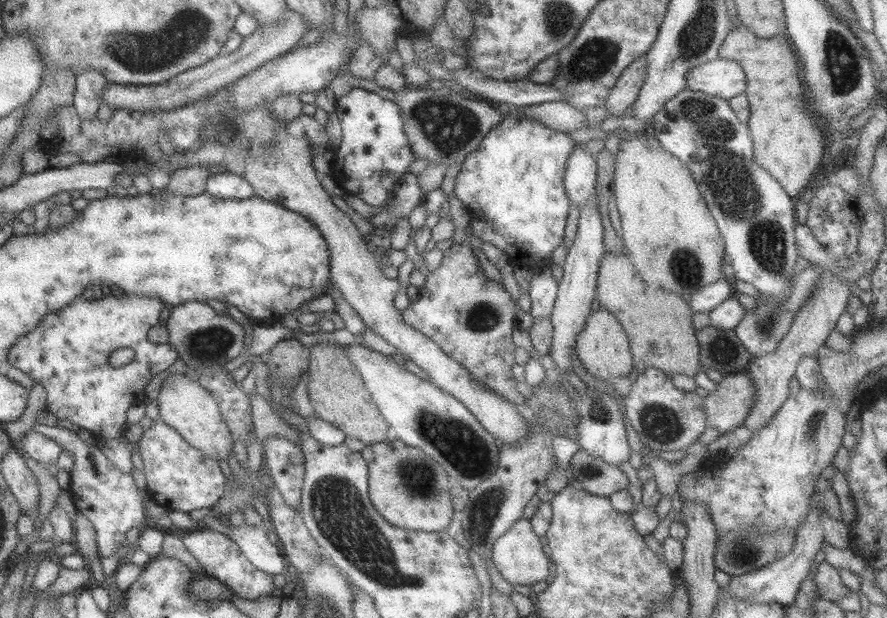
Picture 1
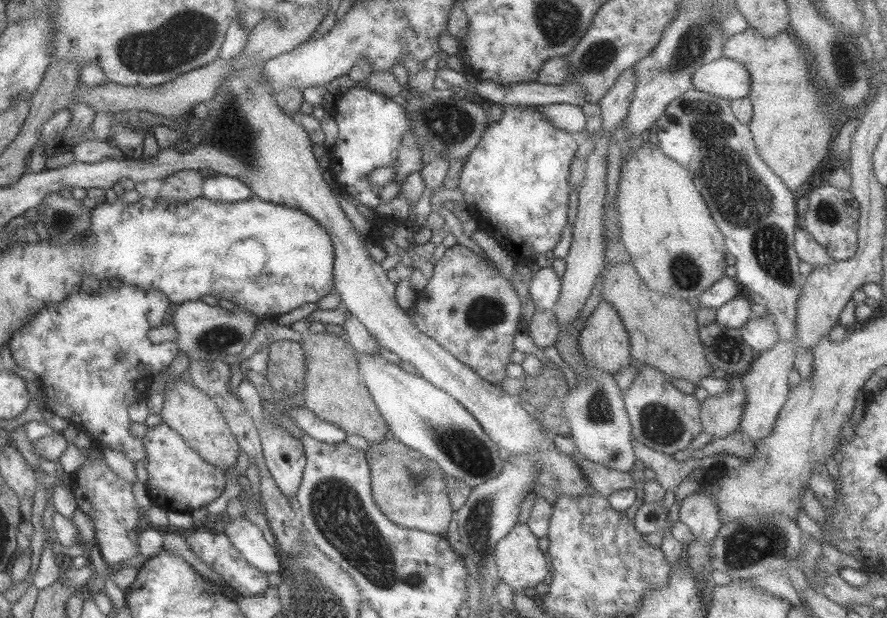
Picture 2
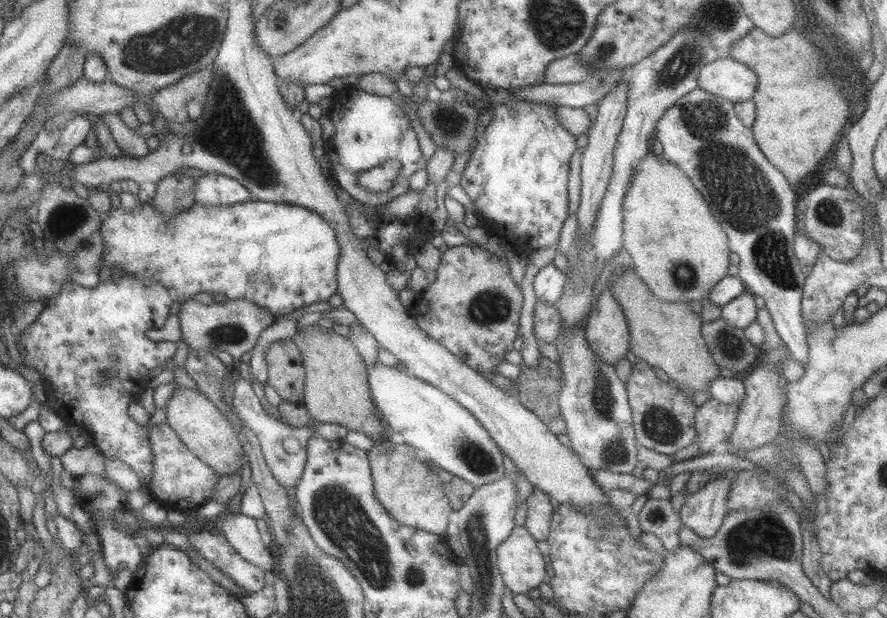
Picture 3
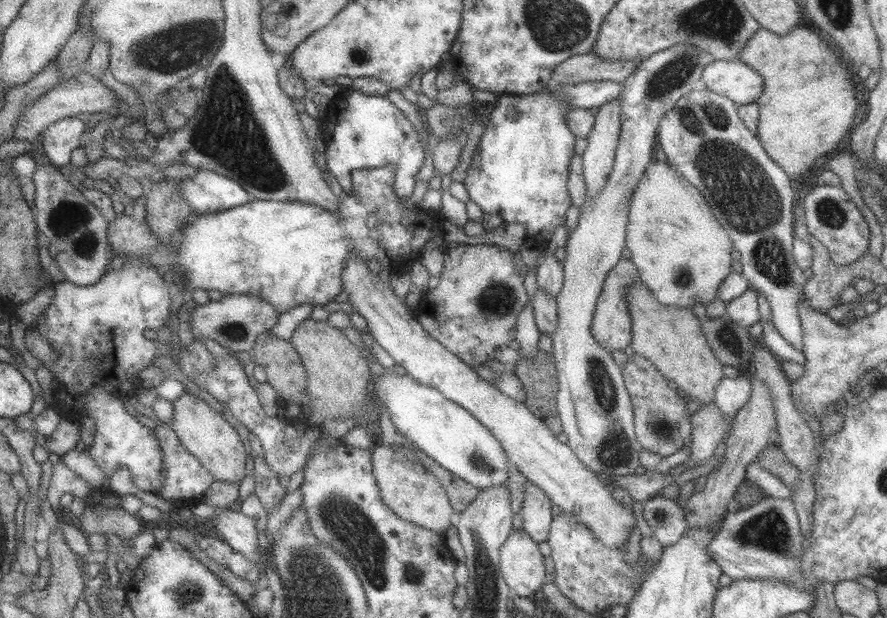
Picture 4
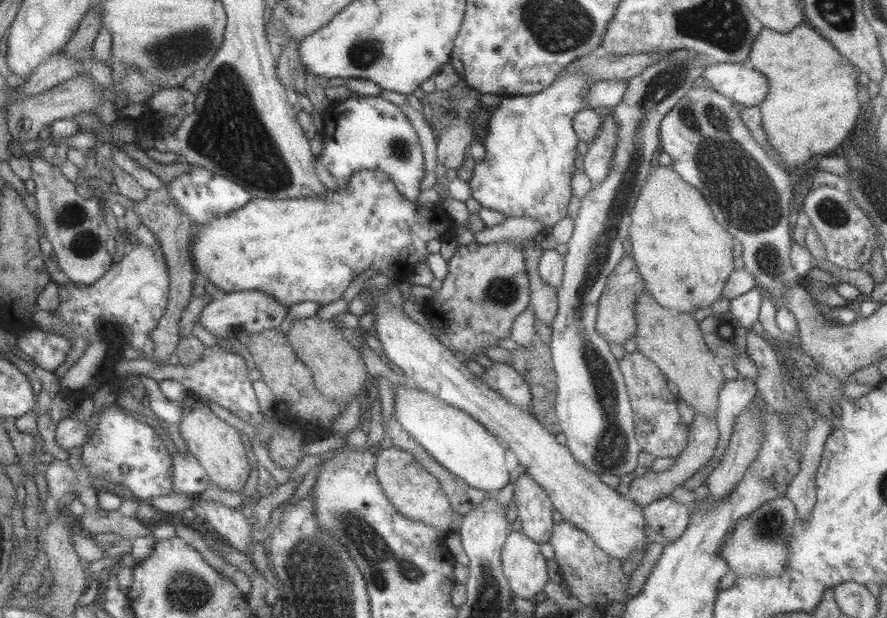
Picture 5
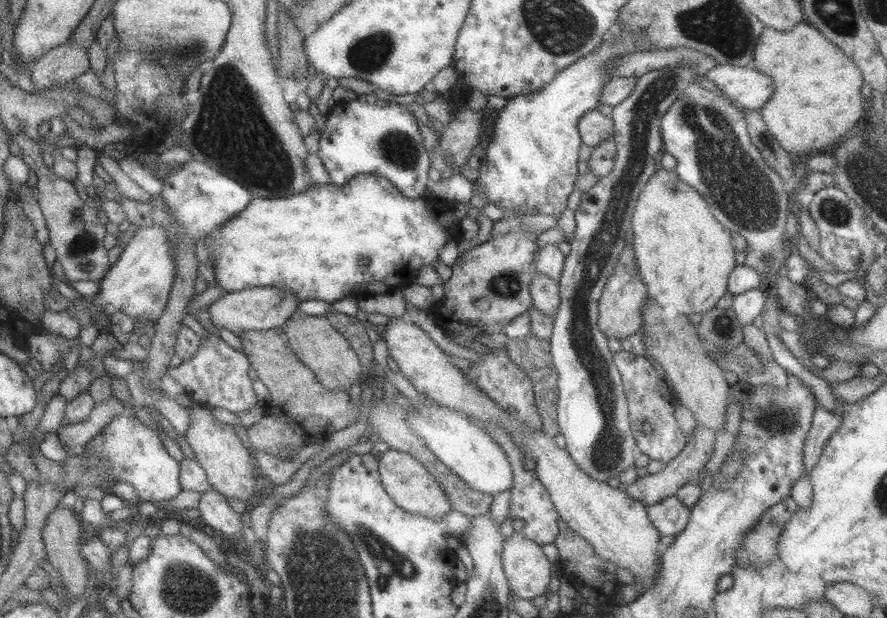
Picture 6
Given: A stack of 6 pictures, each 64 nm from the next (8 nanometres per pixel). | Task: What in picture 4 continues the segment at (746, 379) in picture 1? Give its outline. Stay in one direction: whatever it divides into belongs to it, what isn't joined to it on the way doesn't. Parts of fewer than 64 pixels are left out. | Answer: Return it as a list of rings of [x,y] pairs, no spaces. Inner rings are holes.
[[[714,403],[698,409],[689,420],[692,426],[689,446],[691,453],[685,463],[707,461],[730,430],[729,422],[719,414]]]

